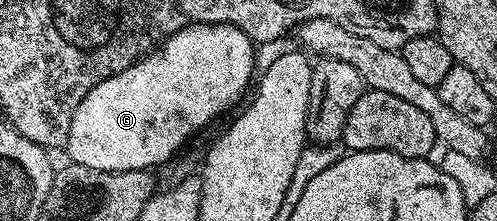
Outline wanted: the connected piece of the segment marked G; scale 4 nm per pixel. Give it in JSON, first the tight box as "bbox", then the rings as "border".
{"bbox":[65,23,257,171],"border":[[[188,23],[185,28],[178,29],[172,37],[167,38],[158,47],[152,49],[147,56],[140,57],[139,60],[134,61],[125,71],[121,71],[117,75],[97,83],[97,87],[93,87],[93,91],[89,91],[89,95],[85,95],[85,99],[81,99],[81,103],[77,107],[77,111],[73,111],[73,119],[69,123],[69,135],[65,146],[65,152],[71,156],[68,158],[77,164],[84,164],[85,167],[100,169],[101,171],[154,170],[156,168],[155,165],[165,164],[194,133],[201,132],[210,121],[217,120],[222,113],[229,112],[239,100],[241,100],[240,102],[244,100],[243,92],[246,91],[247,84],[249,84],[249,89],[253,78],[256,76],[255,50],[257,50],[256,43],[251,40],[245,31],[241,31],[237,27],[232,25],[197,25]]]}

